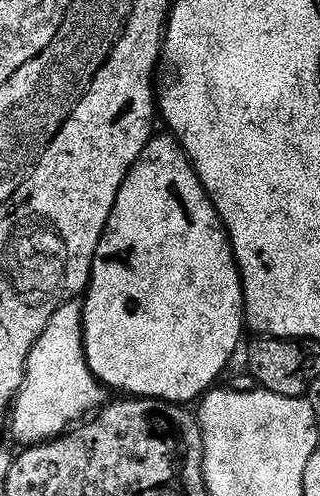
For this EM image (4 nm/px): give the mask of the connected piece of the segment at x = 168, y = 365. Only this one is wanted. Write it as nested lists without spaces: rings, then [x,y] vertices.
[[[154,136],[149,139],[147,148],[143,148],[137,157],[137,163],[130,168],[129,174],[117,193],[115,208],[105,225],[99,248],[93,257],[93,267],[89,273],[89,284],[83,295],[81,306],[81,339],[85,345],[85,359],[91,372],[102,386],[110,391],[122,390],[122,395],[138,398],[157,398],[160,402],[174,404],[193,404],[214,389],[217,377],[229,366],[237,345],[241,342],[241,333],[246,333],[245,293],[241,287],[241,274],[237,271],[237,261],[233,255],[233,246],[229,243],[229,234],[203,188],[199,176],[193,170],[180,142],[172,136]]]

